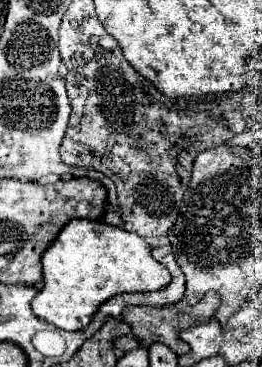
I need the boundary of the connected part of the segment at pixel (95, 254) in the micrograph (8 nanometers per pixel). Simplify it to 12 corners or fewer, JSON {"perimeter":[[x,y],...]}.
{"perimeter":[[72,219],[42,253],[38,319],[84,329],[106,299],[170,283],[150,245]]}

